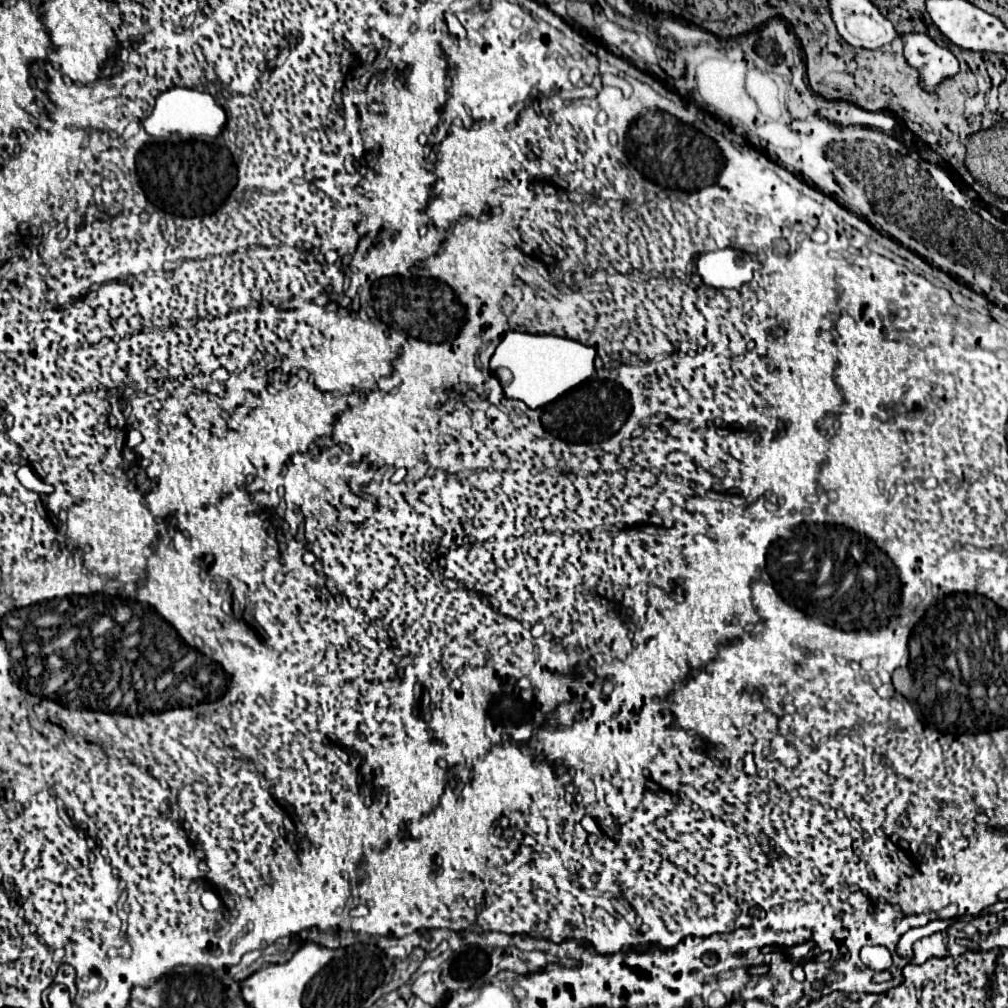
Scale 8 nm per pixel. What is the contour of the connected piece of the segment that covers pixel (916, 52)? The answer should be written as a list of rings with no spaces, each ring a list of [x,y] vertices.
[[[906,33],[904,57],[912,67],[918,67],[922,85],[934,89],[942,79],[958,73],[958,59],[944,47],[936,45],[926,33]]]

